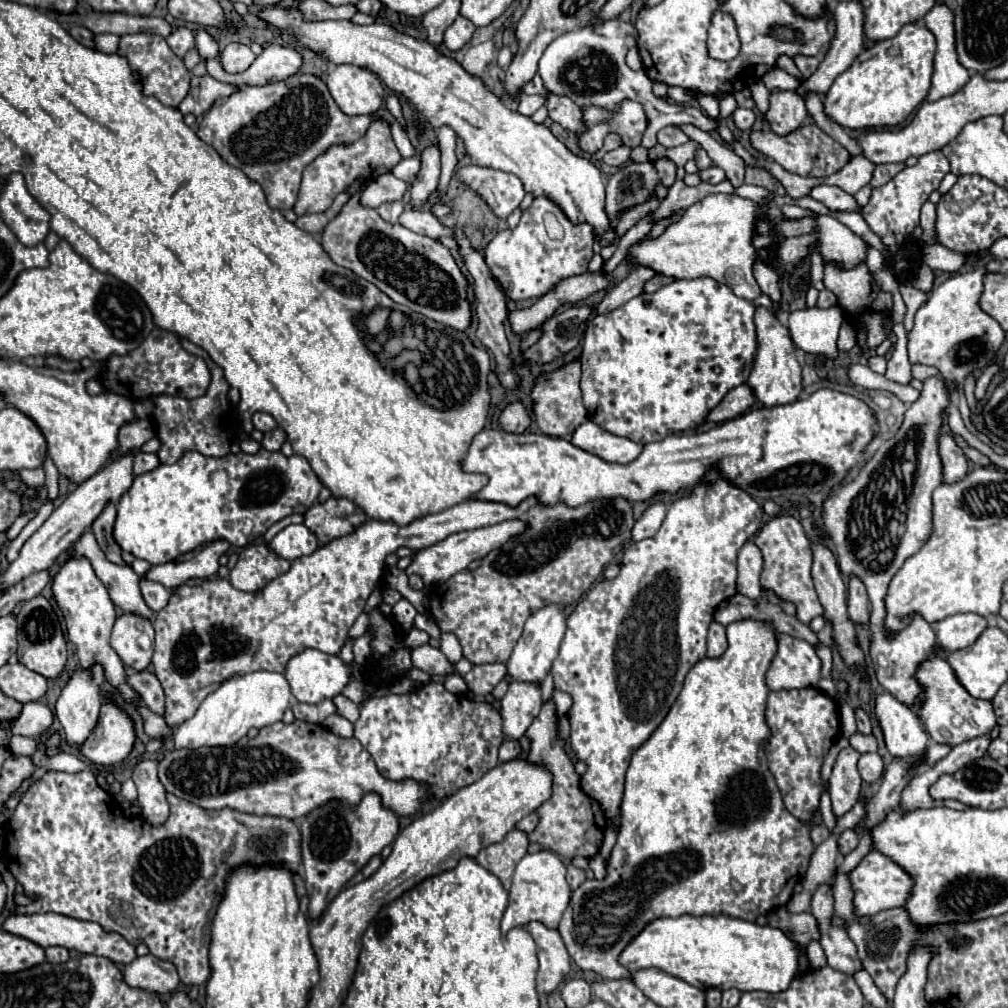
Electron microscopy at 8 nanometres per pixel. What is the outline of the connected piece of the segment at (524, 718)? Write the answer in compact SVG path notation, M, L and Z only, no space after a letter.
M512 682L508 686L506 696L500 700L500 716L502 730L508 738L518 740L538 716L542 708L540 686L530 682Z

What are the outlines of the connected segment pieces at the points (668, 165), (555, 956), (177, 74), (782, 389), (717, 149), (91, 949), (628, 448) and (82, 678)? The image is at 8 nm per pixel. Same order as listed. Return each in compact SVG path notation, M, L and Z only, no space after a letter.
M656 160L656 164L646 164L642 168L642 164L636 164L636 162L628 162L624 164L616 174L612 174L608 178L608 184L606 184L606 212L610 214L610 220L616 222L618 220L618 214L622 208L626 206L636 206L636 204L642 204L644 200L650 198L650 194L654 192L656 184L664 184L666 188L670 188L676 180L676 164L672 160Z
M530 922L526 926L526 930L532 934L532 938L538 946L538 954L536 954L540 960L540 968L538 968L538 976L536 976L538 994L550 994L560 986L560 982L570 972L568 950L566 950L558 930L550 930L550 928L542 926L540 922Z
M126 34L120 36L118 54L126 56L130 68L142 76L144 94L158 98L166 106L178 106L190 90L192 74L186 70L184 62L170 50L166 40L158 34Z
M768 308L756 310L754 324L756 324L756 334L758 334L758 352L756 352L754 368L752 368L752 374L746 382L746 386L752 388L756 400L764 408L790 404L790 402L798 400L798 396L802 392L802 368L796 360L788 330L778 322L778 318Z
M680 124L678 128L680 128L688 138L696 140L696 142L708 152L708 156L714 160L714 164L720 166L720 168L726 172L728 180L730 180L734 186L740 186L740 184L744 182L744 168L746 168L746 164L744 164L744 160L742 160L738 154L734 154L734 150L726 148L722 142L714 140L710 134L702 132L700 128L696 128L696 126L692 126L692 124Z
M16 914L10 916L4 926L6 932L28 938L32 942L36 942L42 948L48 946L66 946L68 950L76 950L80 954L94 954L94 956L106 956L112 962L116 962L118 966L130 964L136 958L136 948L118 932L106 932L98 922L86 922L86 920L76 920L76 918L68 918L62 914Z
M592 420L576 428L576 432L572 434L572 444L590 454L596 454L598 458L606 462L614 462L614 464L628 464L636 460L644 448L638 442L632 442L628 438L602 430Z
M92 664L90 668L76 668L74 674L70 676L70 680L66 682L66 686L56 702L56 716L62 722L64 736L66 736L66 742L70 746L80 746L94 730L96 720L98 720L98 712L100 712L100 704L102 704L100 688L102 688L104 680L106 678L104 678L102 664Z

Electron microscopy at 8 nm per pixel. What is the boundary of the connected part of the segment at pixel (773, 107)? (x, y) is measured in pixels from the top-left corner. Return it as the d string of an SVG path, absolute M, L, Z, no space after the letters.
M770 90L770 108L764 116L776 134L788 134L804 124L808 112L796 90Z

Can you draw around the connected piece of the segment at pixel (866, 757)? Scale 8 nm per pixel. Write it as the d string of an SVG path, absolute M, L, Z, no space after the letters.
M862 754L858 760L858 772L864 782L874 782L882 776L884 764L878 754Z

